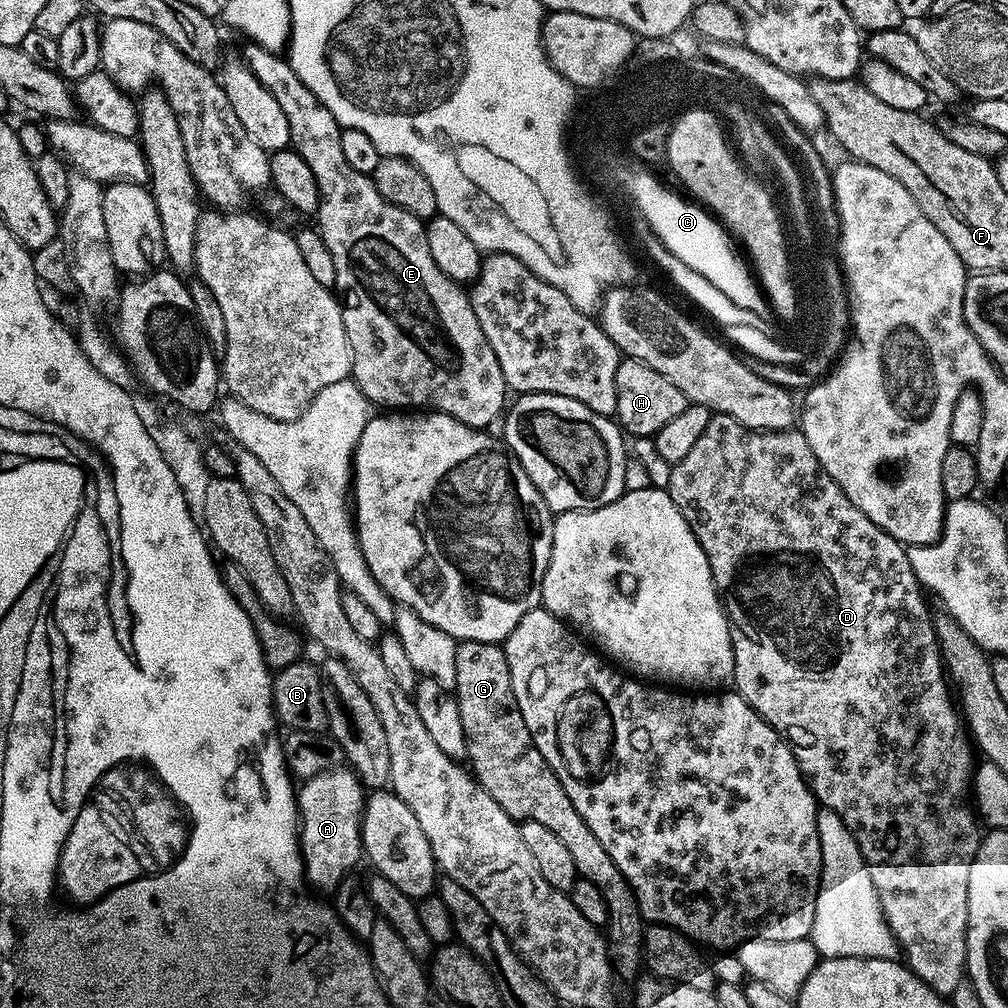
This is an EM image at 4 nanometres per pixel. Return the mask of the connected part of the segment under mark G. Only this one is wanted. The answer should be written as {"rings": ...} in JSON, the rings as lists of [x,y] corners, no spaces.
{"rings":[[[473,640],[457,643],[454,698],[462,714],[462,730],[468,743],[467,763],[476,783],[481,784],[490,798],[494,798],[494,802],[498,802],[498,806],[502,806],[513,820],[542,822],[546,830],[554,830],[554,834],[566,842],[566,850],[574,854],[577,873],[594,882],[598,894],[602,894],[606,902],[606,943],[615,975],[619,979],[621,976],[624,980],[635,981],[641,975],[640,968],[642,972],[646,921],[640,914],[634,890],[628,885],[622,870],[614,866],[614,858],[606,854],[606,846],[594,838],[582,814],[574,810],[574,802],[570,802],[562,782],[558,782],[534,746],[530,730],[526,730],[526,722],[522,722],[522,710],[518,710],[514,686],[510,682],[510,666],[499,643]]]}

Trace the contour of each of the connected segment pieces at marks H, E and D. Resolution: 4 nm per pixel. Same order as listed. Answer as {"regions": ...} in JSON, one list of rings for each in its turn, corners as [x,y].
{"regions":[[[[621,359],[616,371],[615,419],[629,437],[655,437],[656,432],[666,426],[666,422],[672,421],[677,414],[682,414],[682,410],[686,410],[688,403],[690,401],[686,394],[682,394],[682,390],[678,390],[678,386],[670,382],[670,378],[658,374],[658,370],[646,366],[641,360]]],[[[251,42],[245,43],[245,45],[244,53],[242,53],[244,63],[254,74],[254,78],[258,78],[258,82],[262,82],[262,86],[266,86],[266,90],[270,90],[270,94],[274,94],[278,106],[282,106],[282,114],[286,114],[286,122],[290,126],[290,138],[294,145],[294,151],[302,158],[306,158],[306,166],[310,166],[310,174],[314,174],[314,182],[318,186],[320,208],[316,211],[314,220],[318,225],[320,237],[326,242],[326,250],[330,250],[330,255],[334,257],[335,291],[338,293],[338,299],[342,305],[342,322],[346,326],[346,338],[350,342],[350,350],[352,351],[351,379],[355,380],[357,386],[362,390],[362,394],[366,394],[366,398],[373,406],[380,407],[381,404],[384,407],[381,409],[384,410],[445,412],[450,418],[458,418],[458,422],[481,430],[492,426],[488,424],[494,423],[496,419],[497,423],[506,408],[506,400],[504,404],[506,385],[502,378],[502,366],[498,366],[498,358],[494,358],[494,350],[490,350],[490,342],[486,342],[486,334],[482,334],[482,326],[478,322],[478,314],[474,314],[472,309],[469,293],[455,280],[451,280],[446,274],[442,274],[442,270],[438,270],[438,262],[434,262],[434,258],[430,255],[430,246],[426,242],[425,221],[419,220],[414,214],[410,214],[406,210],[402,210],[402,206],[394,206],[389,200],[384,200],[371,175],[354,170],[354,166],[350,166],[346,162],[346,157],[342,154],[342,138],[340,137],[342,129],[340,124],[334,118],[334,114],[330,114],[330,110],[326,110],[326,106],[322,106],[318,102],[318,98],[314,98],[314,94],[310,94],[306,82],[302,82],[302,78],[298,78],[298,74],[294,74],[292,65],[283,55],[266,50],[262,46]]],[[[713,414],[710,418],[710,422],[706,426],[706,430],[702,430],[702,438],[698,438],[698,442],[694,442],[690,454],[686,454],[686,458],[682,458],[682,462],[671,465],[669,472],[672,473],[668,476],[666,490],[670,494],[674,506],[678,506],[678,510],[686,518],[690,530],[698,538],[698,542],[702,546],[702,550],[710,562],[710,574],[712,575],[712,581],[716,584],[716,591],[720,594],[720,603],[723,604],[724,611],[728,613],[728,619],[732,629],[732,649],[734,650],[734,670],[732,671],[732,680],[734,681],[735,691],[739,692],[742,698],[746,698],[746,702],[749,706],[751,706],[777,734],[784,737],[784,739],[792,745],[792,753],[796,756],[800,772],[804,776],[806,783],[808,783],[808,789],[810,789],[813,796],[816,797],[817,805],[819,805],[821,809],[838,814],[838,818],[842,818],[842,822],[848,827],[852,837],[855,838],[856,845],[860,848],[864,863],[868,866],[870,882],[874,882],[874,890],[880,899],[882,914],[886,918],[890,930],[894,934],[896,943],[900,946],[903,963],[907,964],[909,970],[911,970],[917,978],[922,982],[926,982],[926,986],[930,986],[930,990],[934,990],[942,997],[951,998],[954,994],[954,990],[958,987],[958,982],[962,982],[966,978],[966,934],[968,933],[968,883],[970,882],[970,866],[976,860],[976,851],[980,848],[982,843],[982,832],[979,832],[979,830],[976,829],[976,820],[978,824],[978,816],[974,811],[973,805],[970,803],[970,789],[974,784],[974,763],[972,764],[974,744],[970,739],[969,733],[966,731],[965,721],[962,719],[961,713],[958,711],[958,704],[954,699],[953,693],[952,696],[948,693],[948,688],[950,689],[950,680],[946,675],[946,667],[942,659],[940,646],[936,643],[934,616],[933,613],[928,613],[928,604],[924,601],[924,599],[926,599],[925,593],[922,591],[920,581],[917,580],[914,570],[910,566],[905,545],[901,544],[899,540],[896,540],[888,532],[882,531],[874,522],[870,522],[870,518],[866,518],[866,514],[862,514],[862,510],[858,510],[854,506],[854,502],[850,502],[850,498],[846,498],[844,491],[825,474],[818,462],[818,458],[814,458],[814,450],[810,450],[810,442],[806,442],[804,433],[799,430],[758,432],[754,428],[742,426],[742,422],[738,422],[732,416]]]]}

